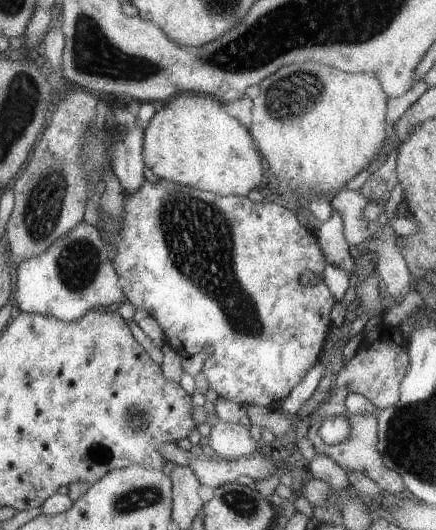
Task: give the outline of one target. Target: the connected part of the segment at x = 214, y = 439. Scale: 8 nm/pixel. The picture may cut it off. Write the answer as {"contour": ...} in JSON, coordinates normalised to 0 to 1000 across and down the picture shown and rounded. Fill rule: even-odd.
{"contour":[[[502,792],[482,808],[482,819],[472,823],[477,842],[498,860],[518,868],[539,868],[548,862],[580,858],[589,836],[578,830],[571,811]]]}

